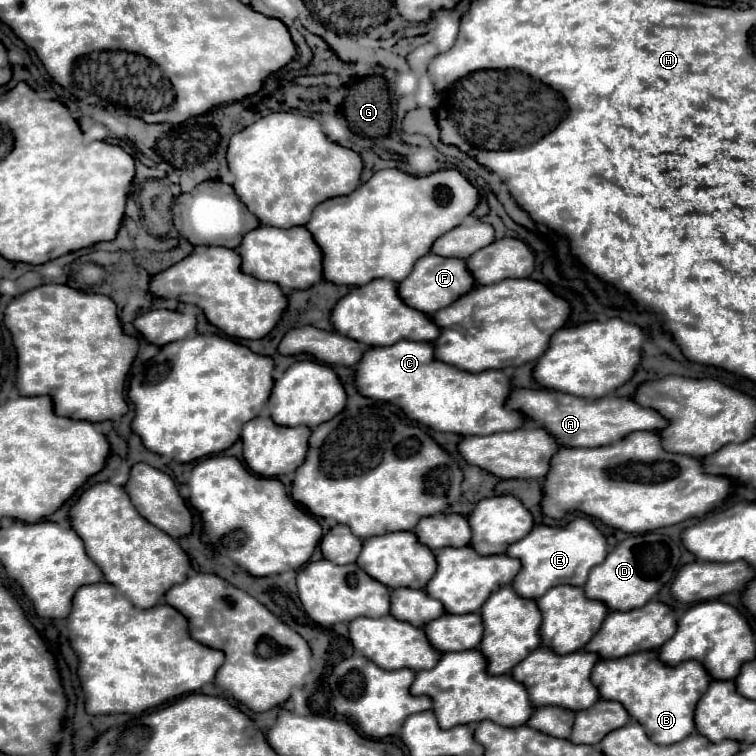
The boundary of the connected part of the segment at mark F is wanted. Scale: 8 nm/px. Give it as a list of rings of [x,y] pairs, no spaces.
[[[426,254],[414,264],[412,272],[402,282],[398,282],[398,296],[402,298],[402,302],[406,306],[410,306],[414,310],[420,310],[424,314],[432,314],[438,308],[444,308],[446,304],[452,304],[458,296],[472,290],[472,286],[474,286],[474,278],[470,276],[464,260]]]

